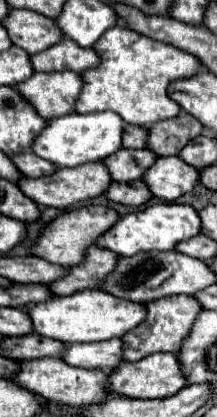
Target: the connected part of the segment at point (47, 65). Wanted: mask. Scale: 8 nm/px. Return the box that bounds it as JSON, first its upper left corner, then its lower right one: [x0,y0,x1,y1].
[31,39,99,73]

